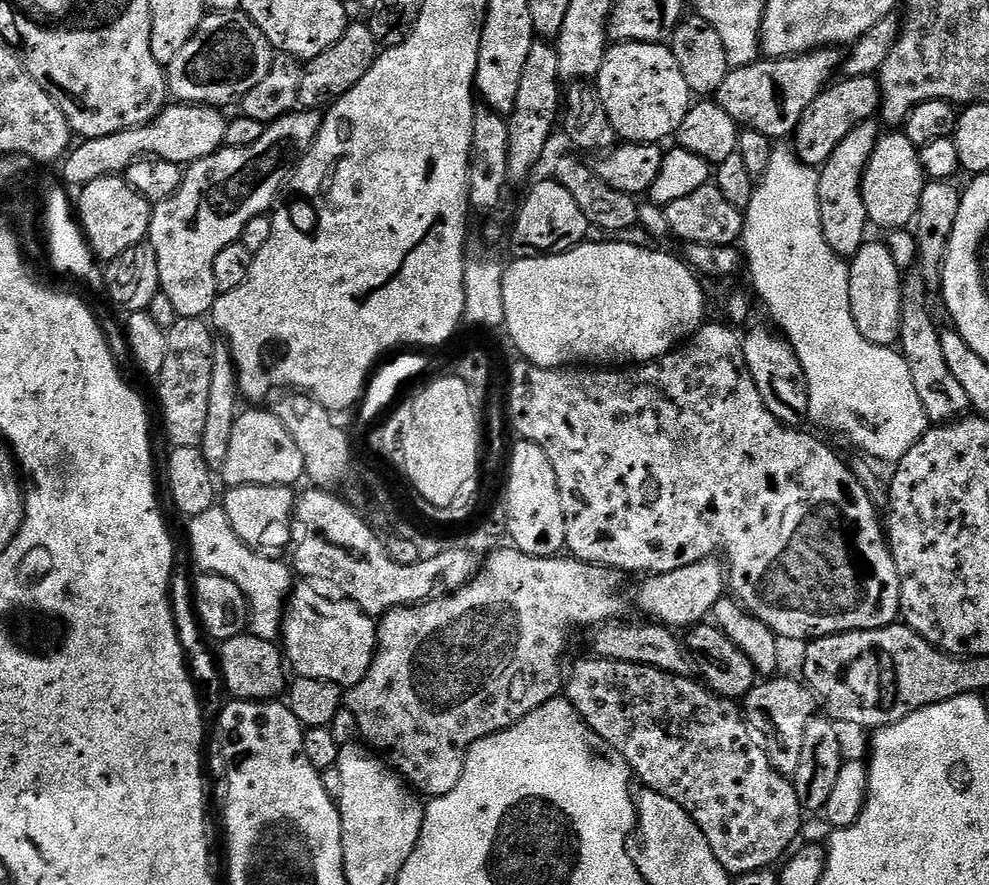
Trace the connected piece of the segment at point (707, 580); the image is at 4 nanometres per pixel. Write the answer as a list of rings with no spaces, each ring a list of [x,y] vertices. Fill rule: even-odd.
[[[703,559],[698,563],[692,563],[684,567],[678,567],[673,571],[666,573],[657,573],[647,577],[647,580],[638,590],[636,600],[639,608],[649,616],[649,619],[658,621],[665,627],[678,628],[678,626],[686,626],[685,628],[701,623],[707,613],[708,615],[715,609],[717,602],[723,597],[726,588],[726,576],[723,567],[714,563],[716,561]]]

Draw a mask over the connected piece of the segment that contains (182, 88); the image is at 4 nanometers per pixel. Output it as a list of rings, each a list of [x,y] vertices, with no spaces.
[[[213,11],[205,15],[190,42],[166,66],[166,92],[173,101],[185,104],[223,106],[231,100],[233,103],[266,78],[273,59],[272,43],[243,11]]]

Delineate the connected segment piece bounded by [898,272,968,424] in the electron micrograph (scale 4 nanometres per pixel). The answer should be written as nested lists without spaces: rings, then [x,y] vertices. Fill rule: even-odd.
[[[918,272],[907,273],[901,281],[900,293],[900,332],[898,348],[906,362],[910,378],[914,383],[915,394],[922,402],[923,410],[929,421],[934,424],[947,423],[968,406],[968,395],[957,386],[956,379],[950,375],[942,354],[939,331],[928,312],[928,285]]]

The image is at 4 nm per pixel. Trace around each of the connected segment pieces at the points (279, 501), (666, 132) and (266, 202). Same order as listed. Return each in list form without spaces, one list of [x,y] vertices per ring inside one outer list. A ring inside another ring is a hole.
[[[238,484],[227,489],[222,509],[234,534],[246,542],[246,546],[265,554],[280,554],[292,541],[292,515],[297,493],[288,486],[254,486]]]
[[[613,43],[604,53],[604,61],[600,72],[594,78],[596,95],[600,104],[610,118],[610,126],[614,126],[617,137],[630,144],[660,144],[664,139],[675,137],[682,126],[682,118],[686,118],[688,109],[694,103],[694,94],[686,86],[686,78],[682,78],[682,70],[678,70],[678,62],[674,58],[671,47],[667,43],[637,44]]]
[[[293,110],[289,112],[287,116],[283,116],[280,120],[275,120],[273,124],[267,125],[262,136],[258,138],[256,142],[250,142],[250,146],[242,146],[241,148],[223,146],[208,157],[192,162],[184,168],[184,180],[181,181],[175,194],[165,200],[159,201],[159,203],[151,209],[148,218],[146,244],[153,258],[156,259],[158,278],[160,279],[160,292],[168,300],[177,317],[185,320],[199,320],[207,317],[209,313],[211,313],[212,303],[216,301],[218,295],[216,283],[214,282],[214,258],[218,258],[218,254],[222,254],[222,250],[226,250],[226,246],[230,246],[239,241],[242,230],[246,226],[246,222],[250,222],[250,218],[265,215],[265,213],[271,209],[272,205],[275,204],[277,196],[280,195],[280,189],[284,186],[286,173],[293,167],[294,162],[299,160],[300,157],[308,151],[308,147],[312,144],[312,139],[316,137],[318,124],[315,119],[312,121],[312,116],[313,113],[308,110]]]

